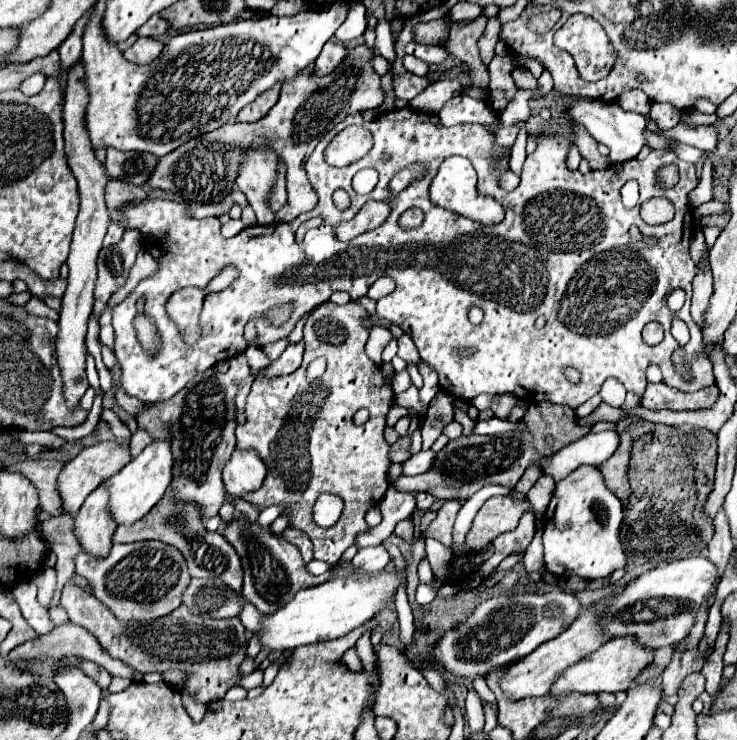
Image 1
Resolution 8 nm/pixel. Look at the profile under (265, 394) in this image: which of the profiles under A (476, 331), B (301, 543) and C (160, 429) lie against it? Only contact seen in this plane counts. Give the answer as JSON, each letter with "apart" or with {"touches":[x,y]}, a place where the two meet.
{"A":{"touches":[320,304]},"B":{"touches":[308,537]},"C":{"touches":[235,436]}}

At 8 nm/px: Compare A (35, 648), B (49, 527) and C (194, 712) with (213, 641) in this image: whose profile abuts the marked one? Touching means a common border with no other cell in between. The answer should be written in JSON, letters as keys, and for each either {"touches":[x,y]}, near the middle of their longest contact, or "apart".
{"A":{"touches":[102,645]},"B":{"touches":[61,592]},"C":{"touches":[193,696]}}

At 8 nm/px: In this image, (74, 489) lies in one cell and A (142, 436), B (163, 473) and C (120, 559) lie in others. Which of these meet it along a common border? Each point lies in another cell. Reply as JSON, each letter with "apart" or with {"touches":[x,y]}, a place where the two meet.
{"A":{"touches":[129,451]},"B":{"touches":[118,471]},"C":"apart"}

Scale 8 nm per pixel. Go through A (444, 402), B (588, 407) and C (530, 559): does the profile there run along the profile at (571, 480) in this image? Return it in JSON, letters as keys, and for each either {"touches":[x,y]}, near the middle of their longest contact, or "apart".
{"A":"apart","B":"apart","C":{"touches":[543,549]}}

